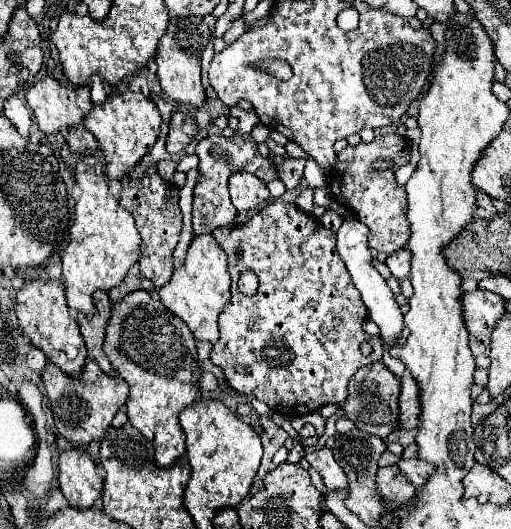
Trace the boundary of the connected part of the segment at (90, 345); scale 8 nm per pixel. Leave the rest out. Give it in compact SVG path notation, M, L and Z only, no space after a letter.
M97 290L95 292L95 306L97 306L97 314L93 314L93 316L79 314L77 316L77 322L79 322L81 334L85 338L85 346L87 346L89 354L97 360L99 368L105 374L115 374L109 358L103 354L105 324L109 322L109 316L111 316L111 302L107 298L107 292L103 292L103 290Z

